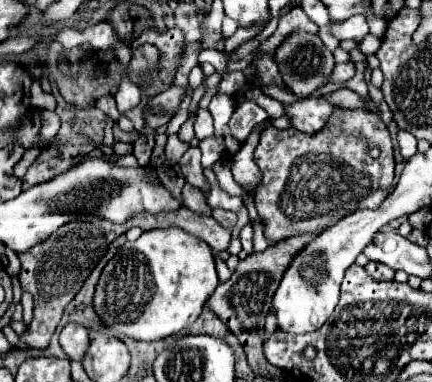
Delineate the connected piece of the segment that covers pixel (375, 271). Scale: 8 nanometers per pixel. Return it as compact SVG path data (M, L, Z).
M369 262L367 270L369 270L369 276L373 276L377 280L393 280L393 276L395 276L395 270L381 262Z

